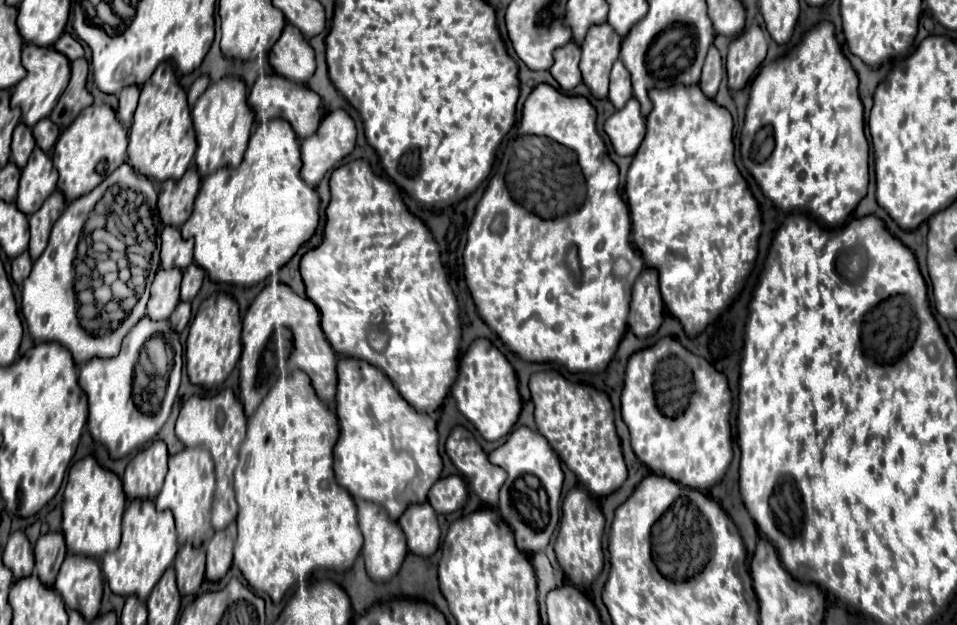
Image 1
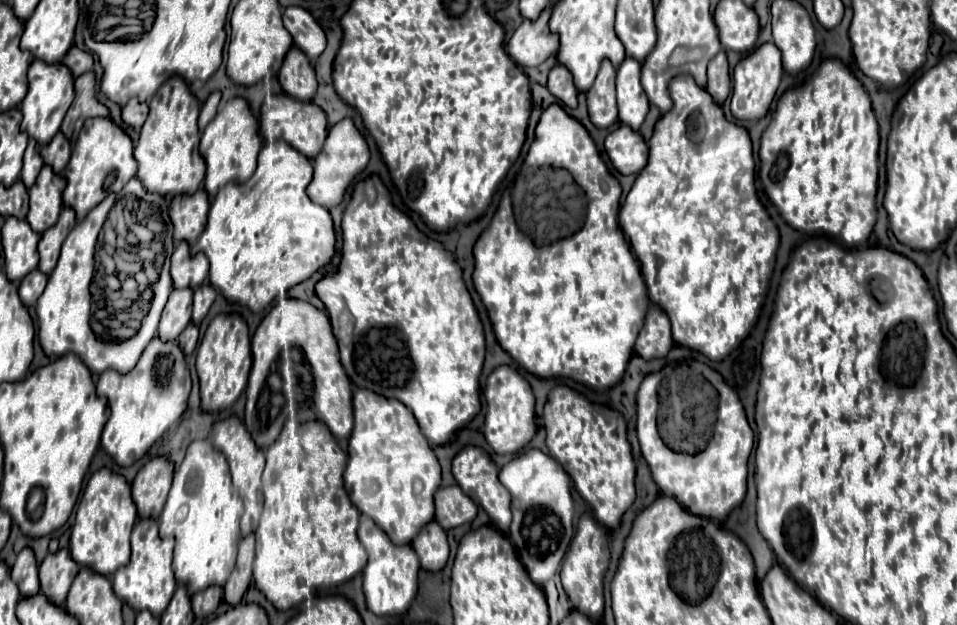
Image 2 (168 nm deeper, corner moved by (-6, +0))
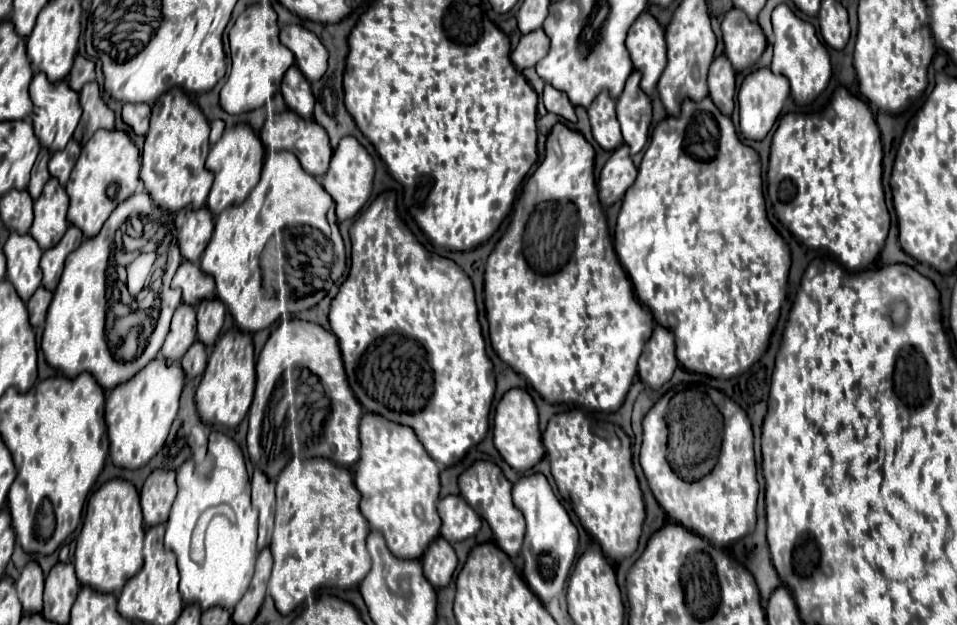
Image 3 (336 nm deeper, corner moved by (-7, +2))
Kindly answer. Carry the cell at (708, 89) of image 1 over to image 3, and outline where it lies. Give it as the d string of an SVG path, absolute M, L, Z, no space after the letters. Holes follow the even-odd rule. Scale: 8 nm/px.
M725 55L717 57L709 67L709 97L723 111L723 115L733 113L735 107L735 71Z

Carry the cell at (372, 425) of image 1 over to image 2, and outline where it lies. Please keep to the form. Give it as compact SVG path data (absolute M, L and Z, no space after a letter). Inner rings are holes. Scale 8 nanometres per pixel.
M358 387L352 405L354 429L348 437L344 489L358 511L372 517L396 545L410 543L414 533L434 519L434 493L442 481L440 461L402 401Z

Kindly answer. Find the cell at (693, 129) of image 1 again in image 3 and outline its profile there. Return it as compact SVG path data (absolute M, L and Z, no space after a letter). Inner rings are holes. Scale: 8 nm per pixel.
M709 97L703 99L701 103L691 103L691 101L683 103L679 119L669 117L667 123L663 119L653 129L653 137L651 137L651 143L643 155L637 181L631 187L631 191L627 191L623 205L621 205L621 211L619 211L617 229L615 229L615 251L619 255L623 269L627 271L627 275L633 283L633 289L635 289L639 303L651 311L653 319L661 327L665 327L673 333L675 355L677 355L677 361L683 369L687 369L691 373L709 375L713 379L731 379L731 377L739 377L745 371L749 371L765 355L765 351L769 347L769 339L771 339L775 325L779 321L781 305L787 297L787 279L789 279L791 255L789 255L789 247L785 245L781 235L771 227L771 223L767 219L765 199L763 199L761 161L759 161L757 151L741 143L741 139L737 137L733 121L729 117L721 115L721 111L713 105L713 101Z

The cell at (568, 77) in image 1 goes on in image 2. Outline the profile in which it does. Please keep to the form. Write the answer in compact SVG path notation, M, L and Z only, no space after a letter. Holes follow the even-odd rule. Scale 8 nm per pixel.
M554 65L550 75L548 75L548 89L552 95L556 95L566 107L574 109L576 107L576 97L578 89L574 85L572 73L564 65Z

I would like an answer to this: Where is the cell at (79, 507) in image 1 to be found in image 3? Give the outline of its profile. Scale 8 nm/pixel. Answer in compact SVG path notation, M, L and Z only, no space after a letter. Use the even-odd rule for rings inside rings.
M113 479L101 485L89 499L81 533L75 549L75 571L81 585L93 587L101 593L119 595L123 585L135 577L143 565L143 515L139 505L139 491L133 483Z

